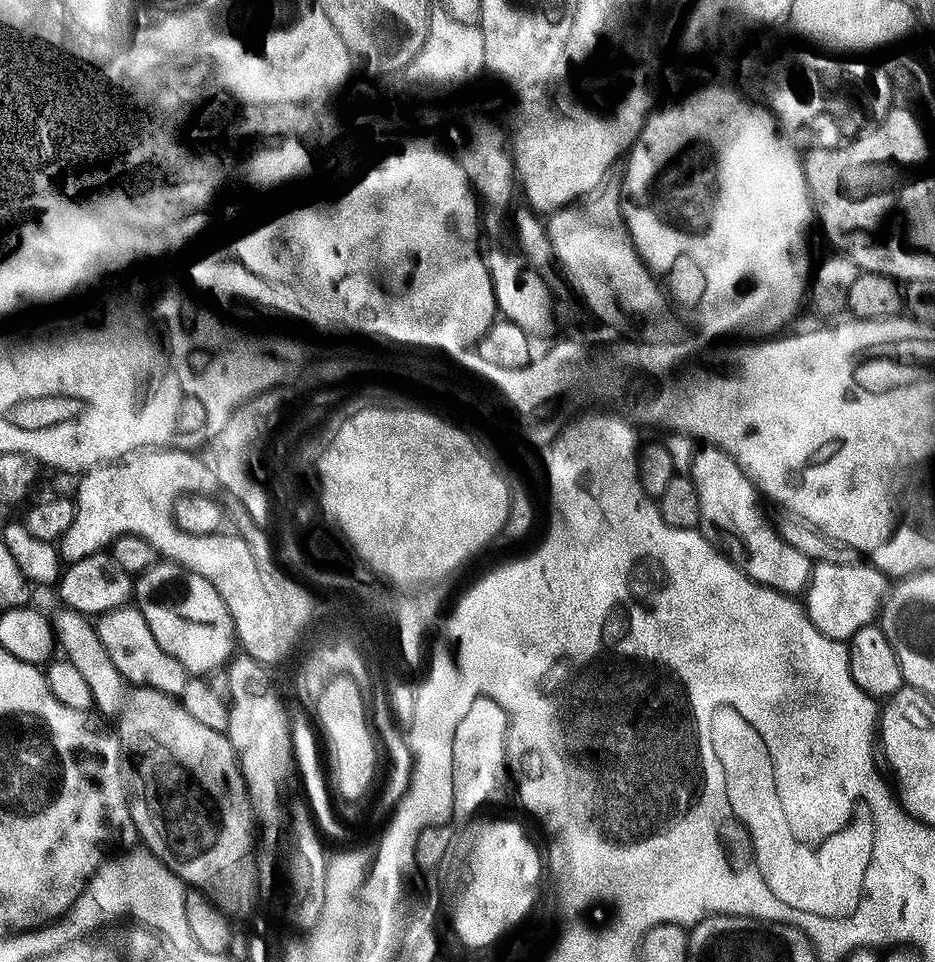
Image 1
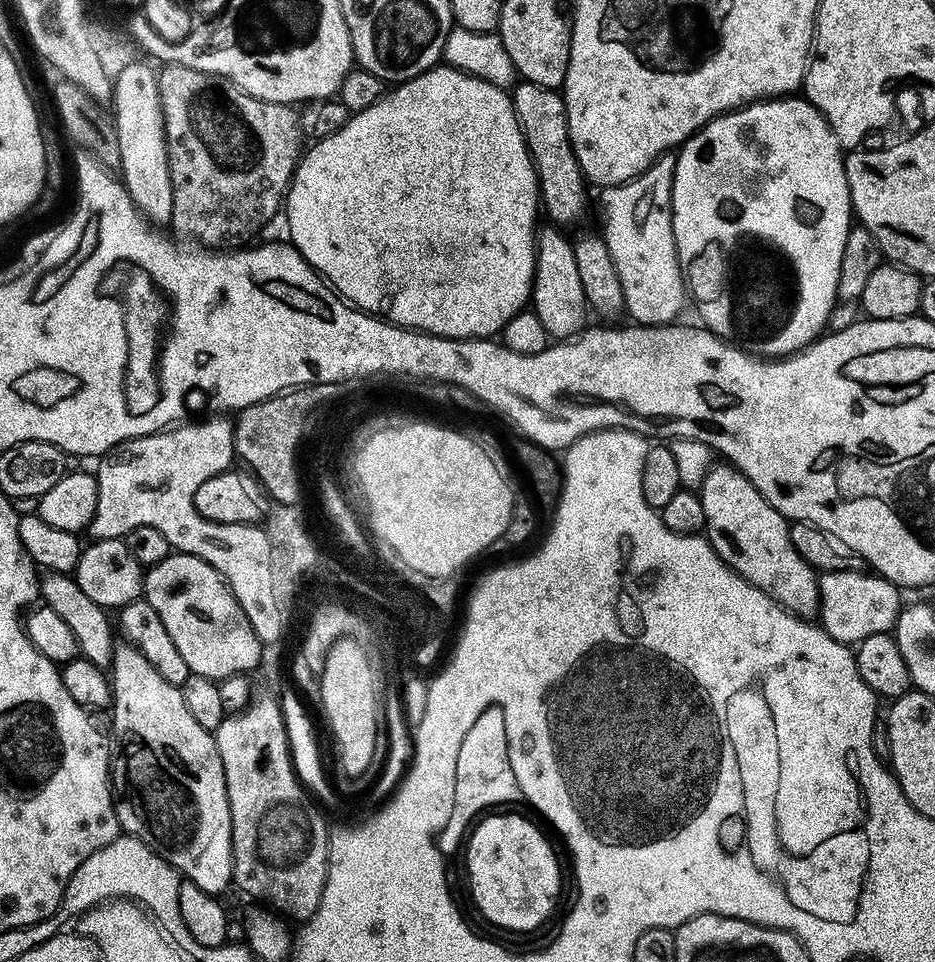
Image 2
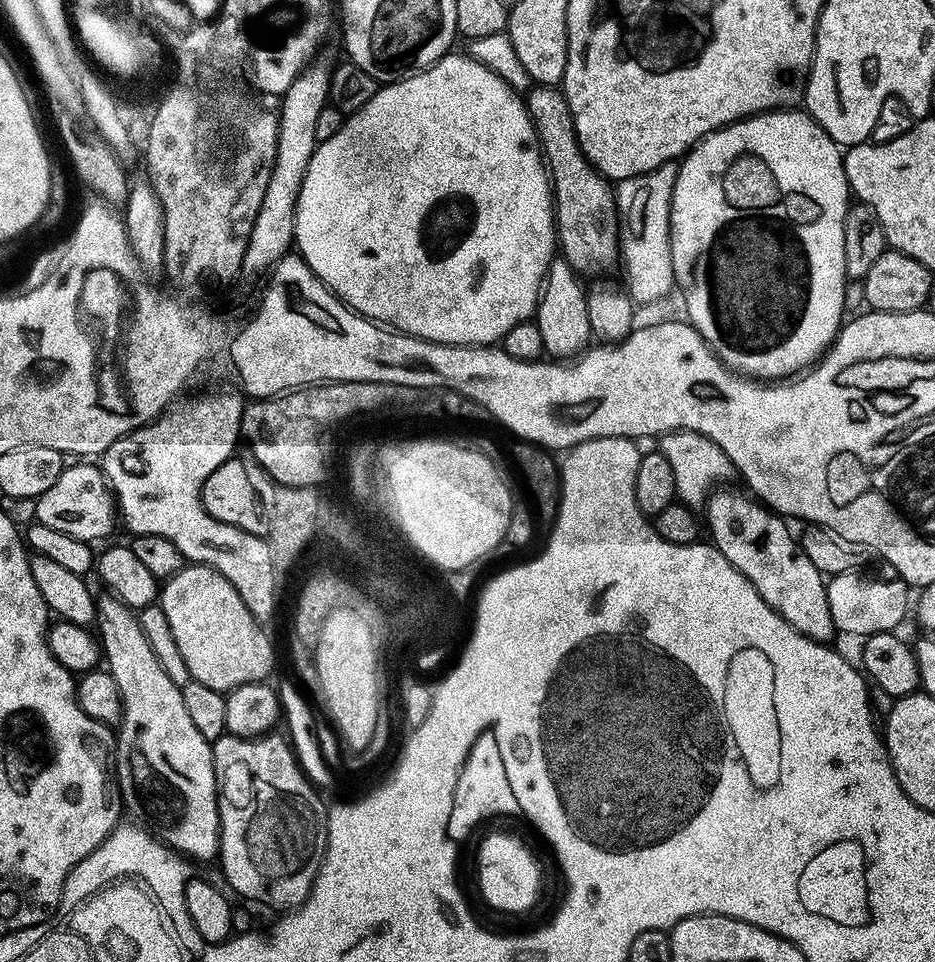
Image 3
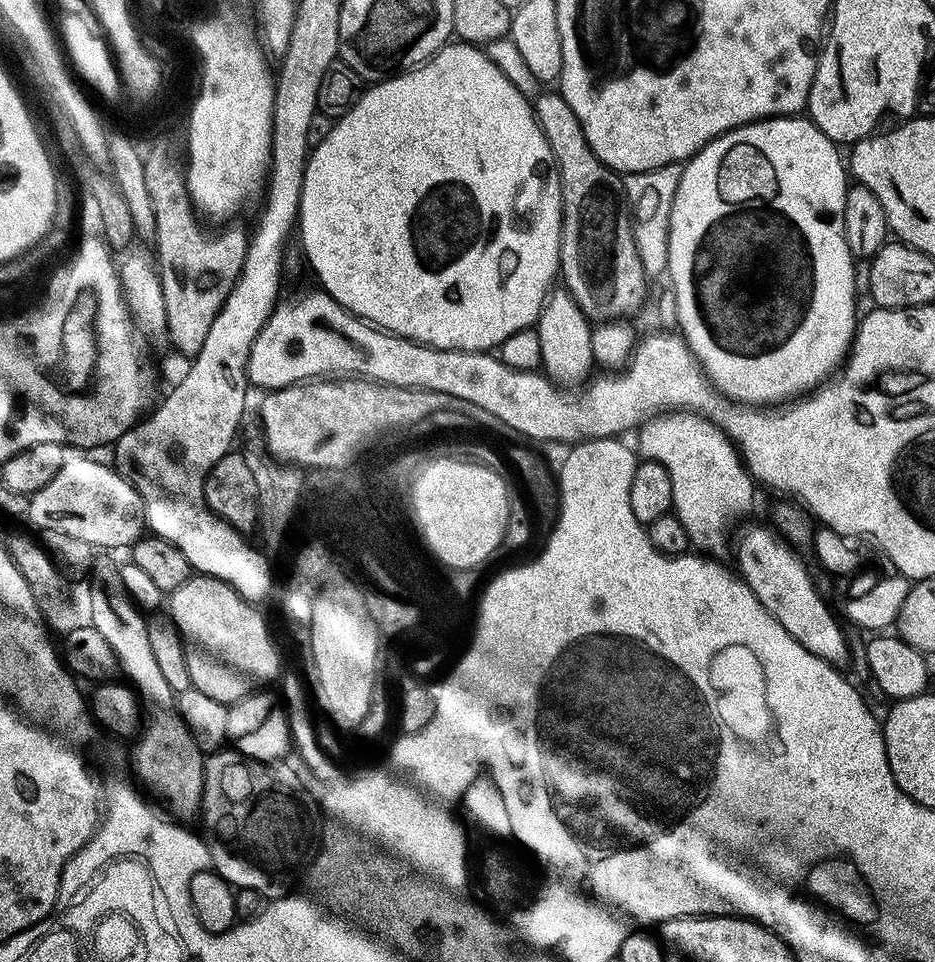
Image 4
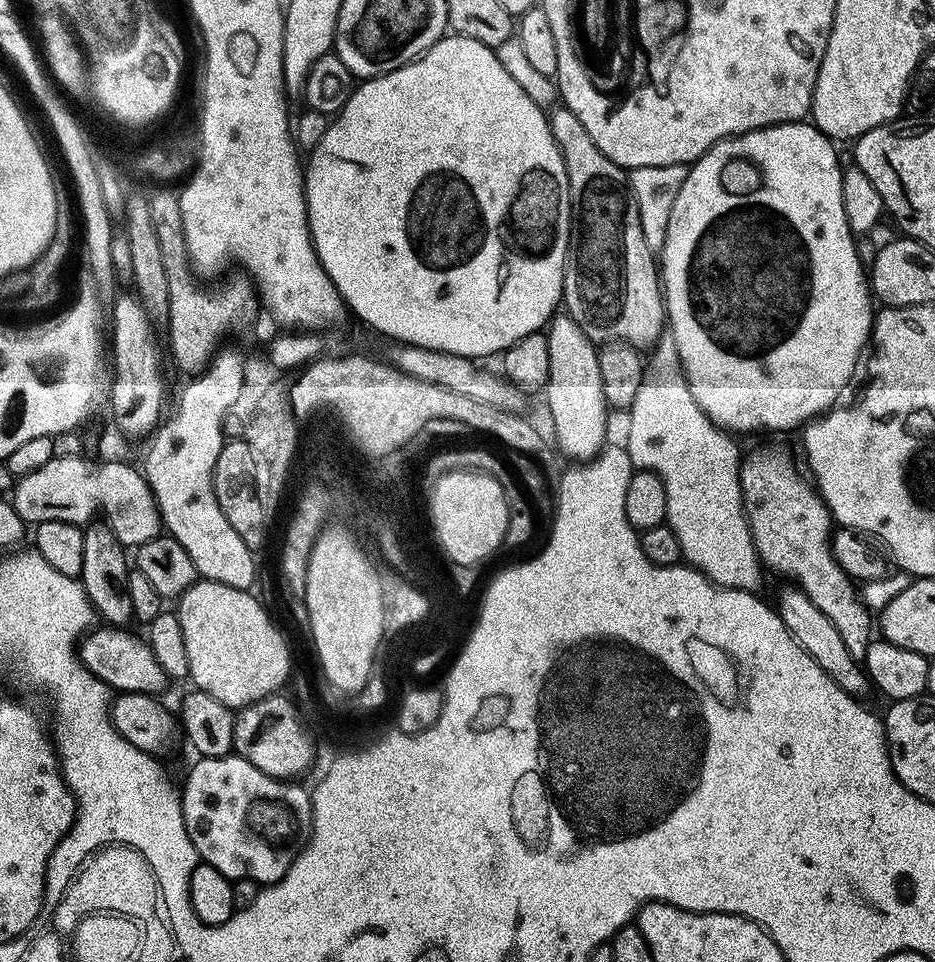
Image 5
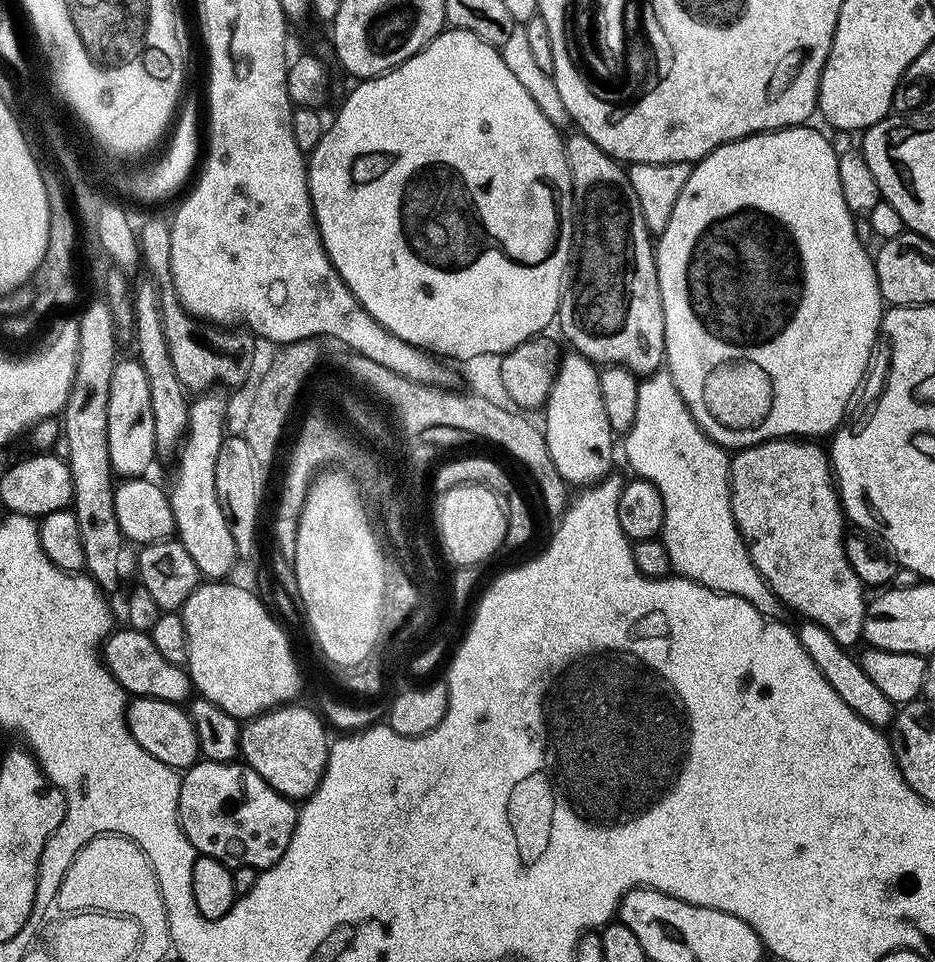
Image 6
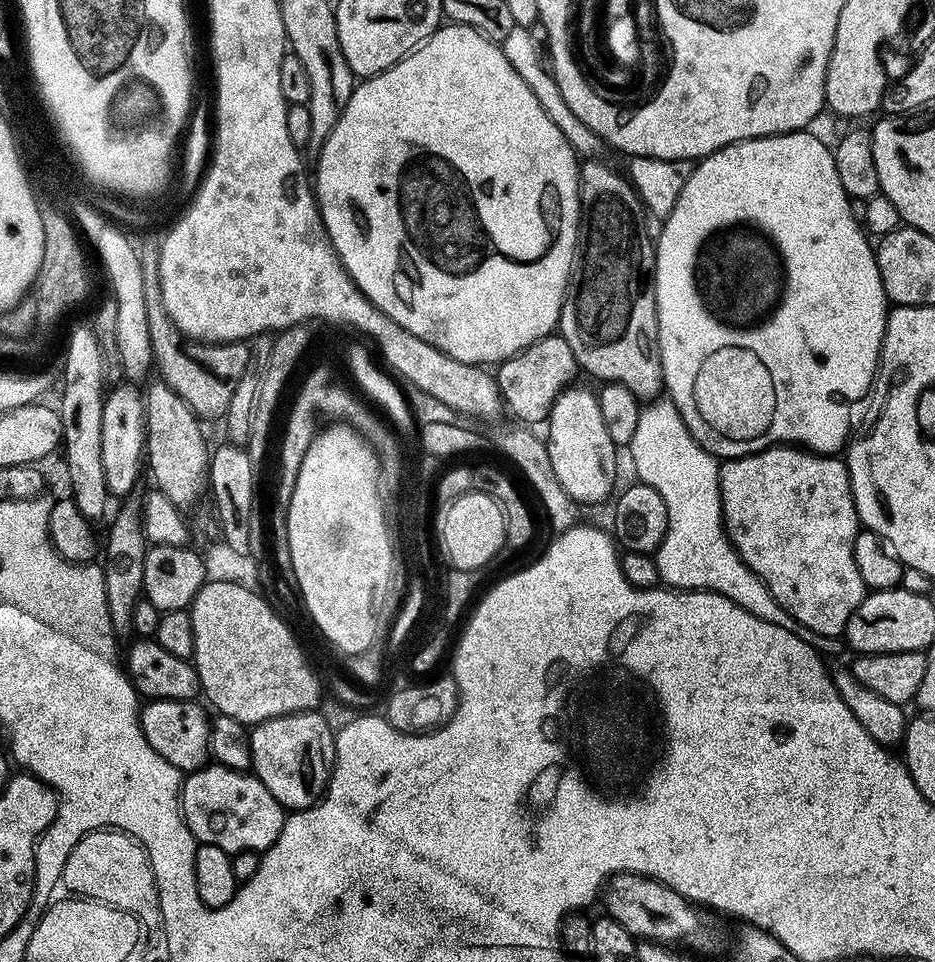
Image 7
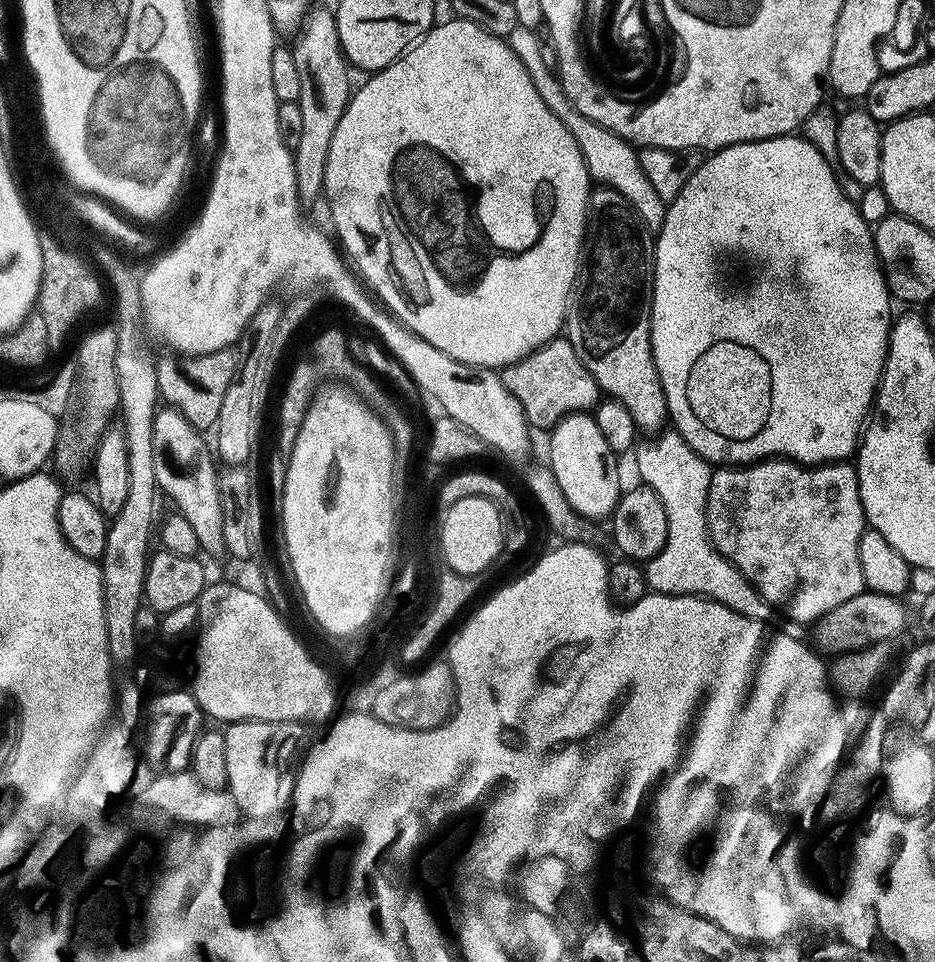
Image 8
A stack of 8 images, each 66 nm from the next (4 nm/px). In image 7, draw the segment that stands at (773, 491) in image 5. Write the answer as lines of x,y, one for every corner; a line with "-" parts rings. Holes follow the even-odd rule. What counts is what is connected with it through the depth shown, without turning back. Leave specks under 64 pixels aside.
773,446
764,448
760,452
751,452
748,456
738,456
735,460
724,460
720,465
720,506
724,519
724,532
728,535
729,542
742,558
742,562
746,562
746,566
750,566
750,570
754,570
754,574
758,574
758,578
762,578
762,582
770,590
770,594
774,594
778,606
782,606
782,610
786,610
786,614
790,614
798,622
802,622
802,626
806,626
818,634
843,637
848,619
852,617
854,610
858,610
858,606
866,595
862,574
858,574
858,562
854,562
854,542
856,535
862,531
862,525
852,497
852,483
847,463
839,455
810,452
800,446

